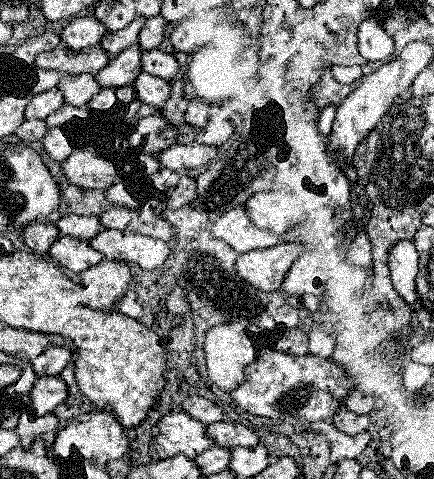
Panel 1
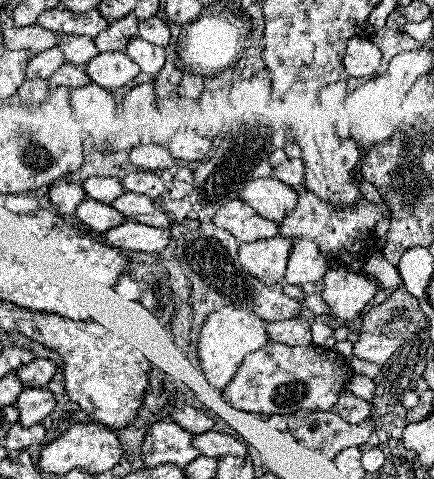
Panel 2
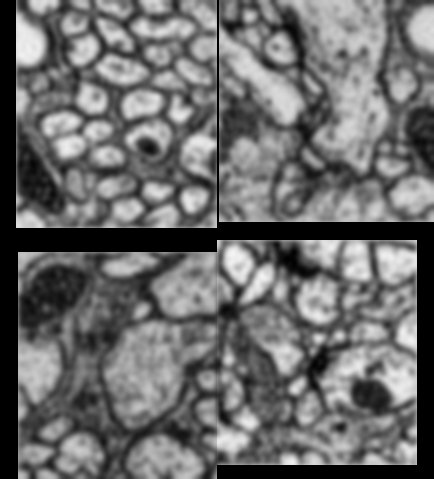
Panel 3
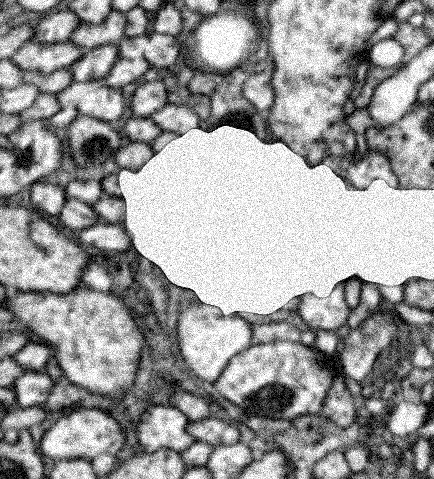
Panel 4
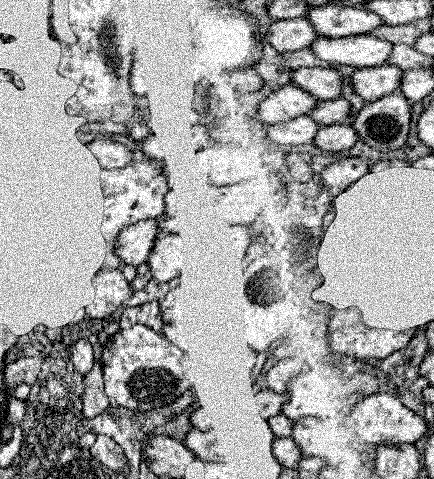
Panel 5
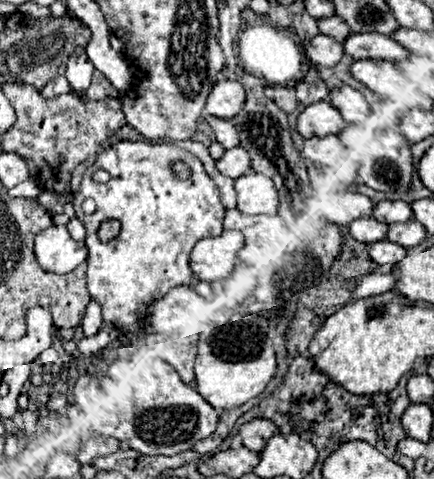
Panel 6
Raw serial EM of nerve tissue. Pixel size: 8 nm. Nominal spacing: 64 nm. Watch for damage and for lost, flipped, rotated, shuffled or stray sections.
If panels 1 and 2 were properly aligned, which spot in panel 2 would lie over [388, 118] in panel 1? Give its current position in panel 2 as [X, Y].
[399, 131]

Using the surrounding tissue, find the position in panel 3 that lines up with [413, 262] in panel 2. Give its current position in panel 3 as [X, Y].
[242, 263]

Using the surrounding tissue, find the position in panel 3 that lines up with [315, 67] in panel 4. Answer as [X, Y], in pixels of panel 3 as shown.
[351, 62]

